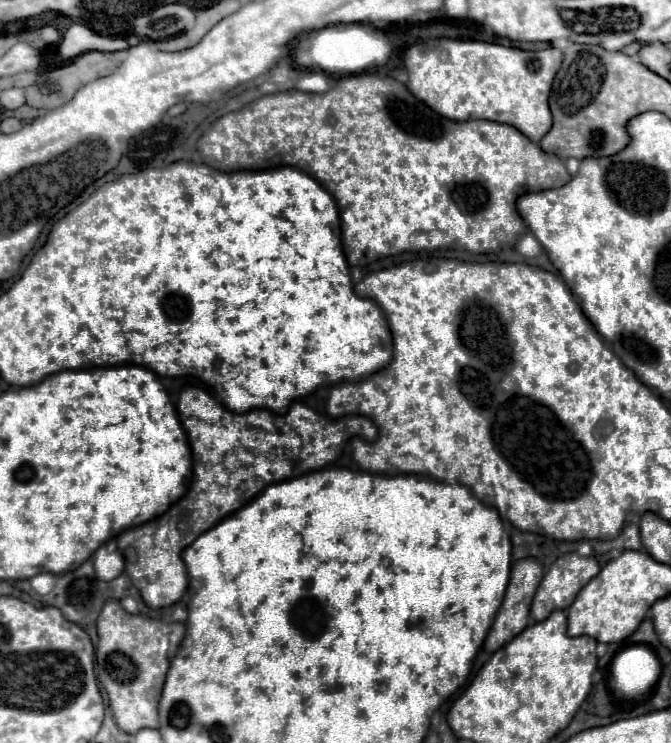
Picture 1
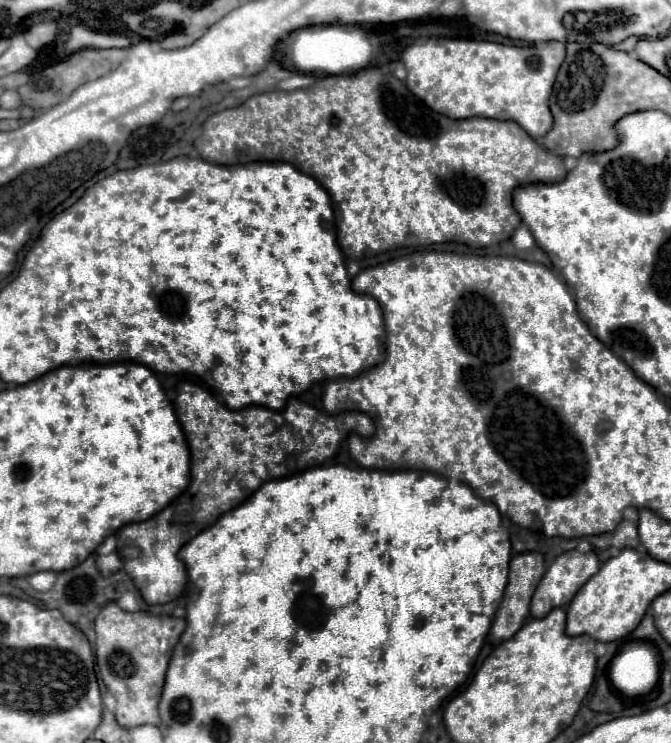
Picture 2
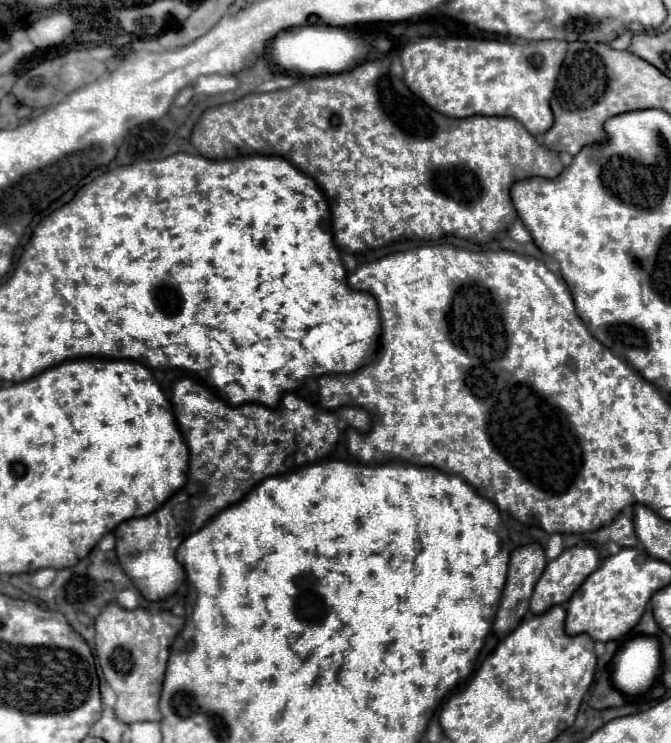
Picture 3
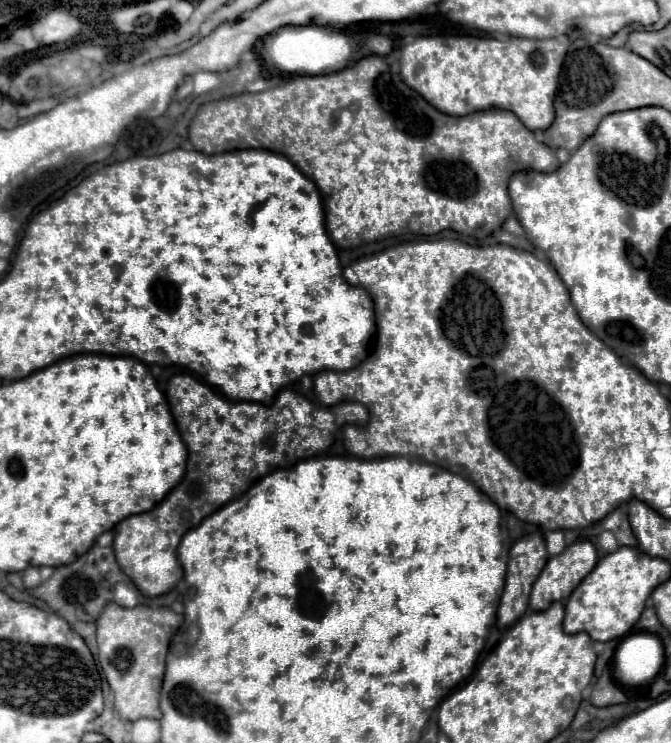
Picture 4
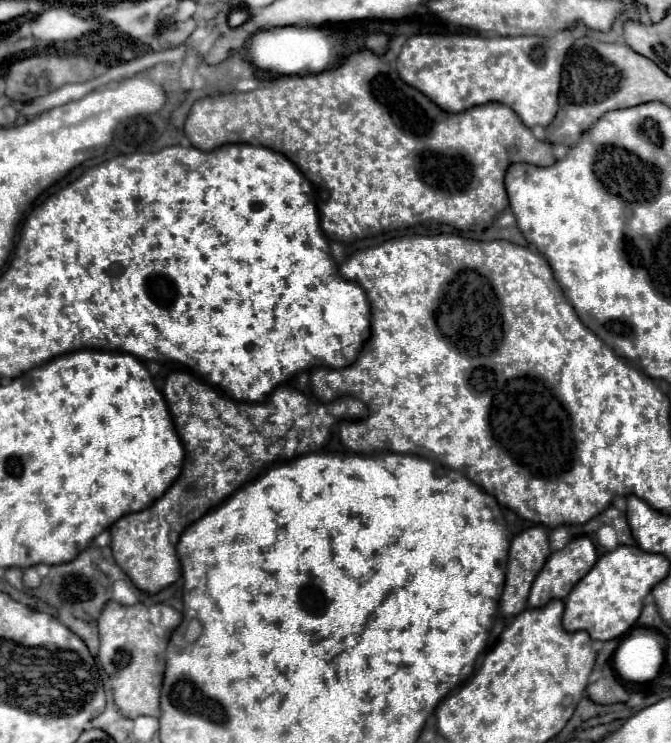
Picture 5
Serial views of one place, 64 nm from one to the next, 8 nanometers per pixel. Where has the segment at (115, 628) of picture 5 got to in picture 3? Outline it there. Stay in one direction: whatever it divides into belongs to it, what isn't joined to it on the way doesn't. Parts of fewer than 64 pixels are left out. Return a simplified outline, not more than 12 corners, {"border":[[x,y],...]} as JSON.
{"border":[[182,616],[96,618],[96,656],[118,720],[160,722],[158,698]]}

